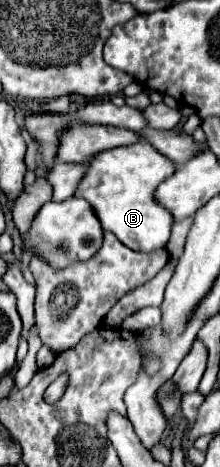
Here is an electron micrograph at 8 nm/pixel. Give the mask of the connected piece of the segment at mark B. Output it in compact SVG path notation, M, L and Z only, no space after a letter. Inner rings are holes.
M134 143L96 153L86 165L88 169L78 183L74 197L84 197L92 205L102 229L112 231L126 247L134 251L148 253L152 249L164 247L174 221L166 209L160 209L154 203L152 195L156 185L170 177L176 167L148 143Z

